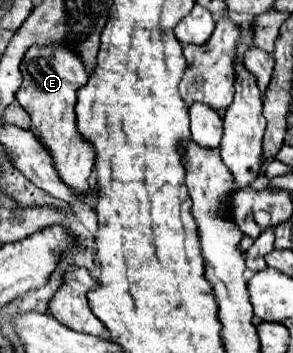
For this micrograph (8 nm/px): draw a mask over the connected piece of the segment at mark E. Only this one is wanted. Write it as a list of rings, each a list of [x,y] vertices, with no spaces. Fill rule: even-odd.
[[[69,44],[31,46],[21,62],[21,74],[23,84],[17,90],[17,102],[29,112],[31,128],[51,152],[61,180],[73,190],[85,192],[89,188],[87,180],[95,164],[95,148],[91,148],[91,144],[79,136],[79,128],[75,128],[77,88],[89,78],[85,64]]]

